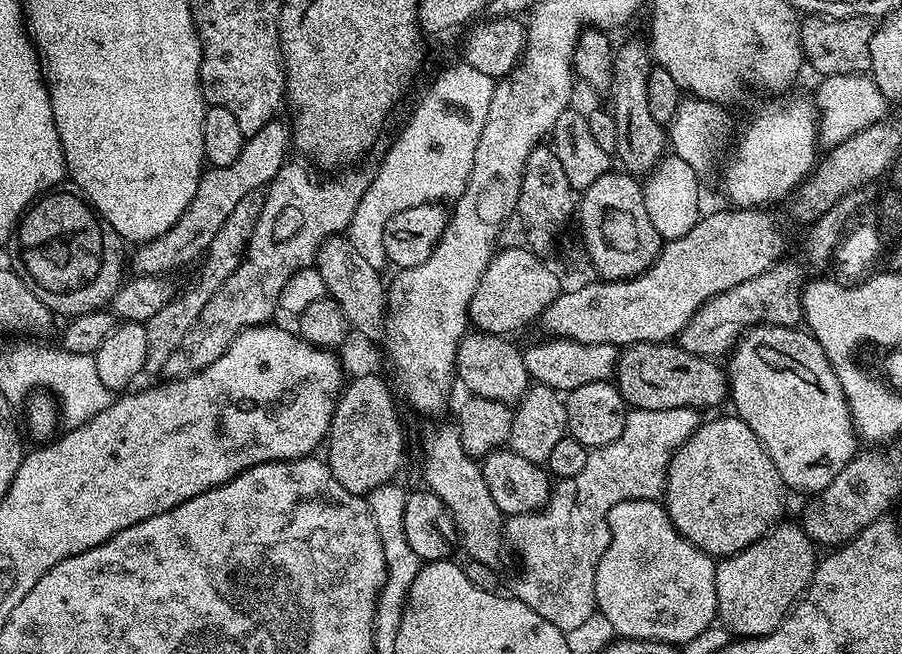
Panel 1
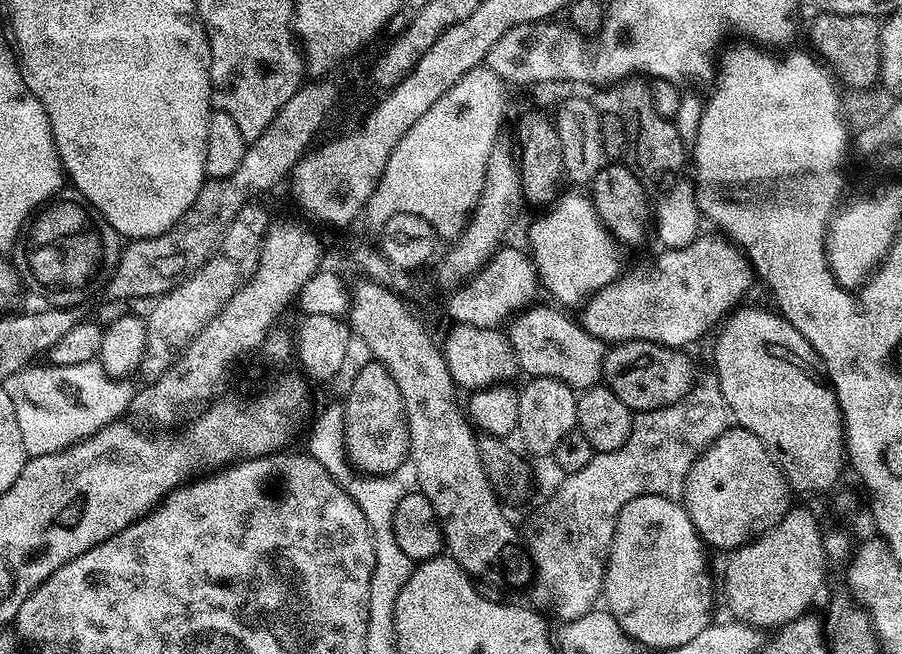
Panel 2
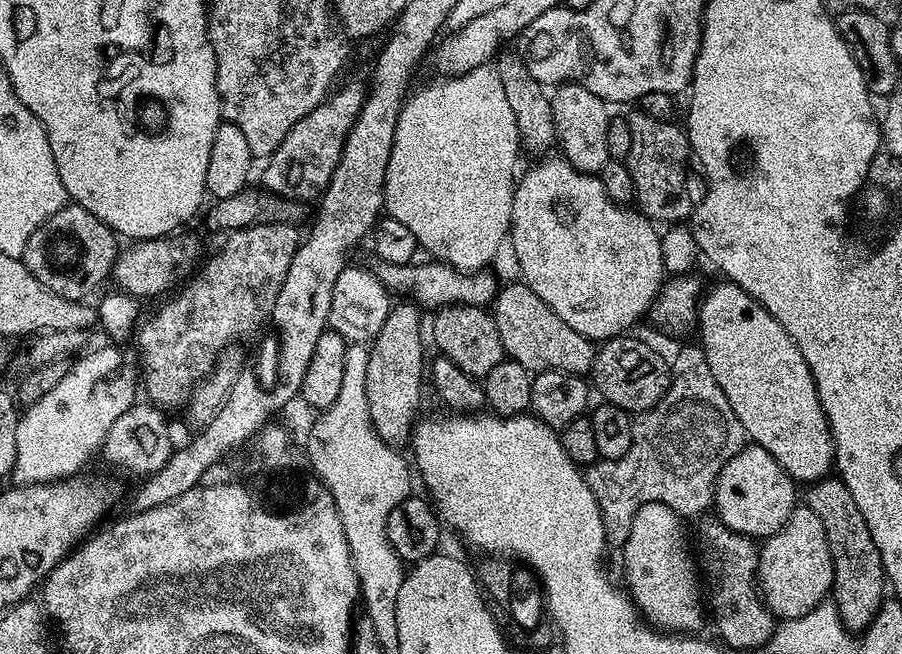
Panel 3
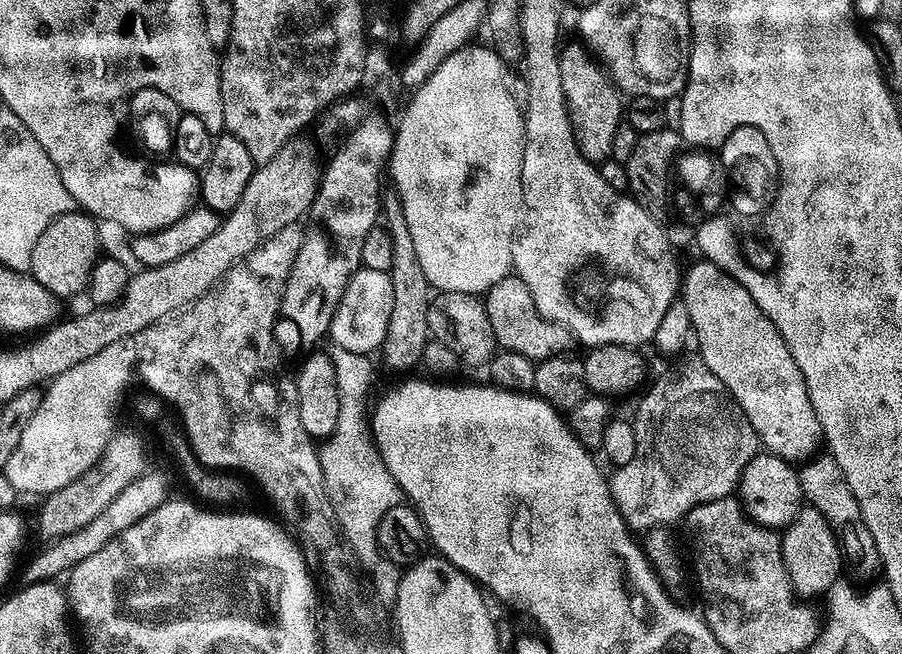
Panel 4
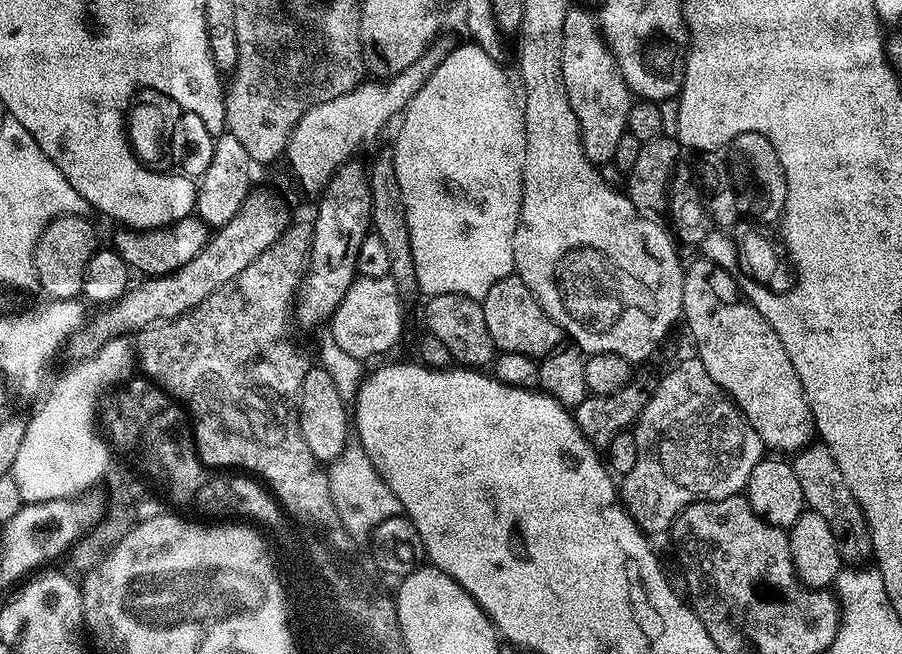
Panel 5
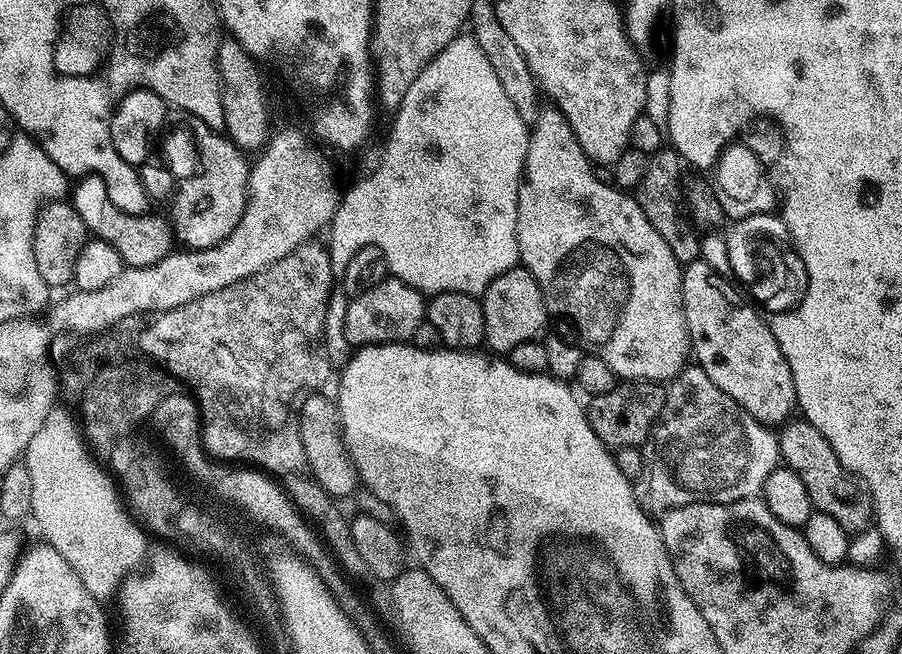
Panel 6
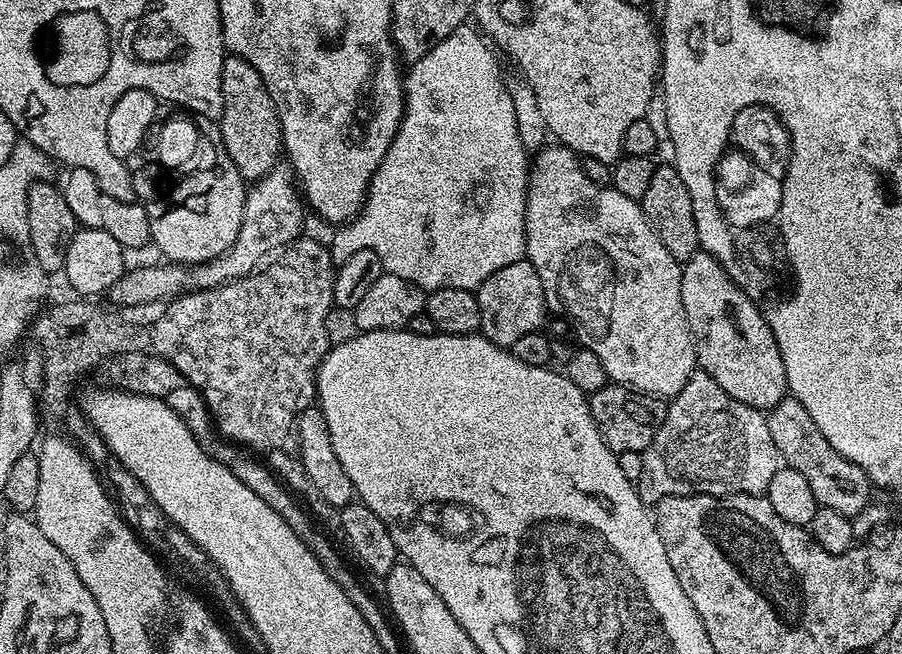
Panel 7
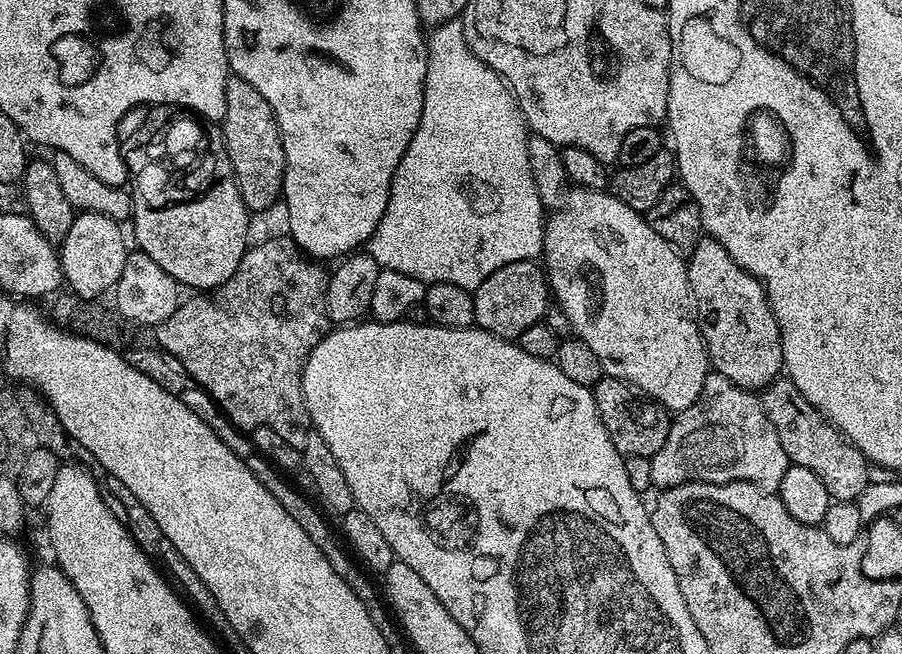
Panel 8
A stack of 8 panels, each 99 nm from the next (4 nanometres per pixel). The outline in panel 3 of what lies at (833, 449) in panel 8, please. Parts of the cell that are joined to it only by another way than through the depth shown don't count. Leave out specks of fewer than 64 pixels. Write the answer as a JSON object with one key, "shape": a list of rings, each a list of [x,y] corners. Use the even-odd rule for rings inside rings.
{"shape":[[[825,478],[807,485],[808,493],[803,493],[802,500],[807,508],[814,510],[826,530],[826,542],[830,546],[832,559],[831,599],[840,612],[840,621],[849,630],[863,630],[876,617],[876,612],[886,599],[886,577],[884,563],[870,538],[870,526],[854,502],[854,494],[839,478]]]}

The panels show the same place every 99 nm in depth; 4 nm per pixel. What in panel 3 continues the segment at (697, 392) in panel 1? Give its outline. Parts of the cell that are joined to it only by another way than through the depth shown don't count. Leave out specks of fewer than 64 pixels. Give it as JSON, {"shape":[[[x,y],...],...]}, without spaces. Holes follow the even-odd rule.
{"shape":[[[632,334],[614,336],[603,341],[596,349],[590,373],[591,383],[601,392],[607,403],[626,410],[629,414],[650,412],[668,393],[672,381],[670,364],[663,360],[644,340],[635,340]]]}

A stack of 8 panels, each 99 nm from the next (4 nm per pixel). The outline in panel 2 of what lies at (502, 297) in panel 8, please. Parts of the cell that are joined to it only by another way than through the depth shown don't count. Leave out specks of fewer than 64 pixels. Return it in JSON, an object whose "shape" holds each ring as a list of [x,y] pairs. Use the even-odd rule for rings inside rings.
{"shape":[[[539,304],[516,312],[506,324],[506,335],[520,372],[528,378],[558,378],[558,382],[566,382],[577,390],[597,387],[604,374],[605,341],[587,332],[583,323],[575,324],[564,313],[567,311]]]}

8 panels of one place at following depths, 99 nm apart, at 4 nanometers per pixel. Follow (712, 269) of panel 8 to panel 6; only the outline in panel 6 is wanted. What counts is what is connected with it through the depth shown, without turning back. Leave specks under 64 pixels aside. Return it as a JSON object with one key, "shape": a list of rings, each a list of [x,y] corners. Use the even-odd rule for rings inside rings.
{"shape":[[[704,259],[695,260],[683,269],[682,306],[688,327],[691,355],[694,360],[696,356],[695,363],[702,370],[706,370],[710,382],[714,382],[718,390],[730,394],[730,398],[734,398],[734,402],[738,402],[738,406],[742,406],[746,414],[753,416],[760,424],[783,425],[793,415],[791,412],[795,413],[798,408],[790,366],[778,342],[774,342],[774,334],[770,334],[770,326],[766,326],[766,322],[762,322],[762,318],[750,306],[735,308],[731,298],[728,297],[728,292],[730,293],[729,285],[709,269]]]}

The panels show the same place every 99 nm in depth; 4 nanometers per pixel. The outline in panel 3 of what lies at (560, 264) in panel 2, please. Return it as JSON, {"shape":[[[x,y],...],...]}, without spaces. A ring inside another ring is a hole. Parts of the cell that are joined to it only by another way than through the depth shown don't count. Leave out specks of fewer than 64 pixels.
{"shape":[[[548,154],[537,159],[536,162],[537,164],[525,176],[523,173],[519,177],[512,194],[510,244],[512,240],[512,252],[516,255],[516,264],[520,267],[521,274],[524,275],[521,276],[523,283],[528,284],[530,290],[534,290],[534,294],[538,294],[538,298],[542,298],[542,302],[546,302],[546,306],[550,306],[550,310],[554,310],[554,314],[558,314],[558,318],[562,318],[562,322],[566,322],[566,326],[578,330],[578,334],[582,334],[588,340],[603,342],[614,336],[625,335],[643,316],[645,319],[646,313],[651,309],[652,303],[656,300],[666,279],[662,262],[662,246],[660,245],[661,233],[656,232],[657,225],[649,220],[643,212],[633,210],[631,207],[628,209],[628,206],[621,206],[617,201],[610,199],[602,186],[599,175],[578,171],[562,154]]]}

